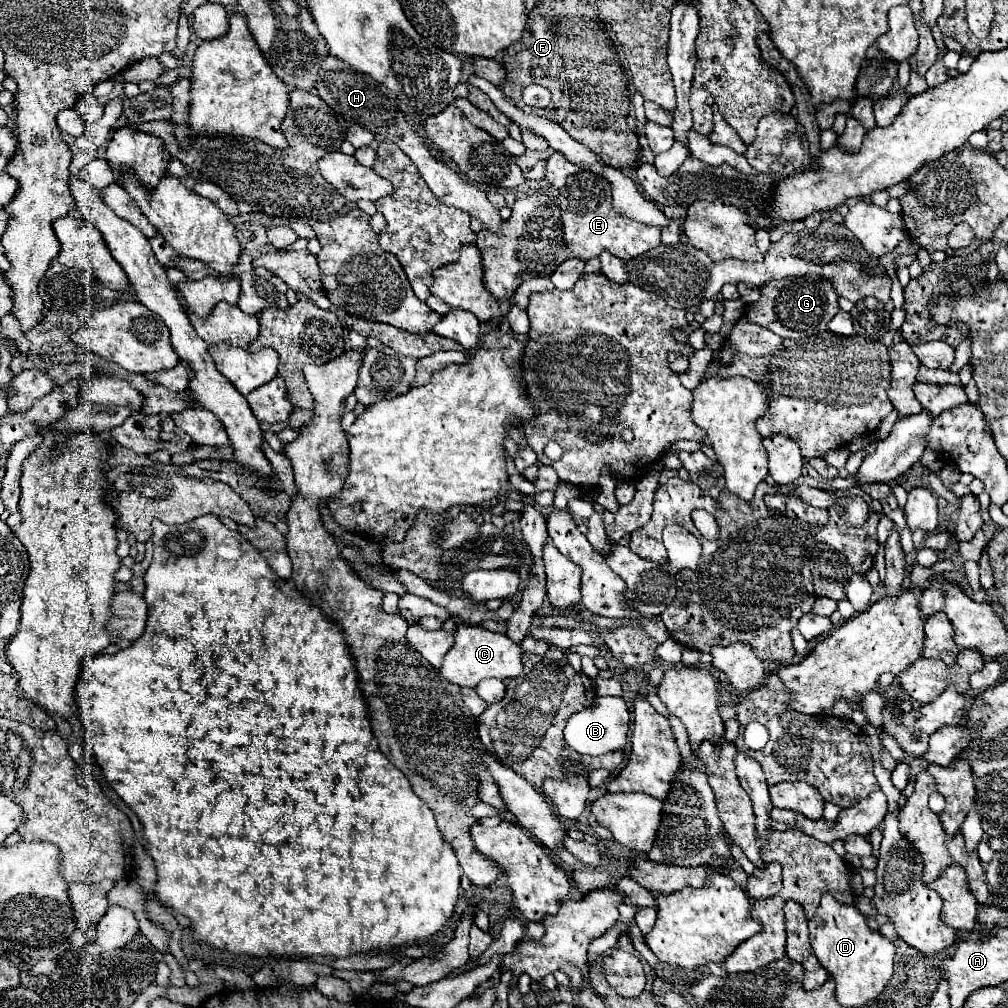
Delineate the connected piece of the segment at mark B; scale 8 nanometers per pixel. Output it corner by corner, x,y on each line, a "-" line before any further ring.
596,697
594,703
580,713
574,713
570,721
564,727
564,739
566,743
586,755
604,755
616,749
624,749
626,737
628,737
628,727
630,727
630,715
628,715
628,705
622,697

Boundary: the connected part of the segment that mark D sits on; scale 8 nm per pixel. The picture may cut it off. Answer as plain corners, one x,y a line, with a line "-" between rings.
824,893
816,915
808,923
810,945
820,965
836,981
836,999
842,1007
860,1007
876,999
892,977
894,945
880,931
868,927
866,917
854,907
838,903
830,893

